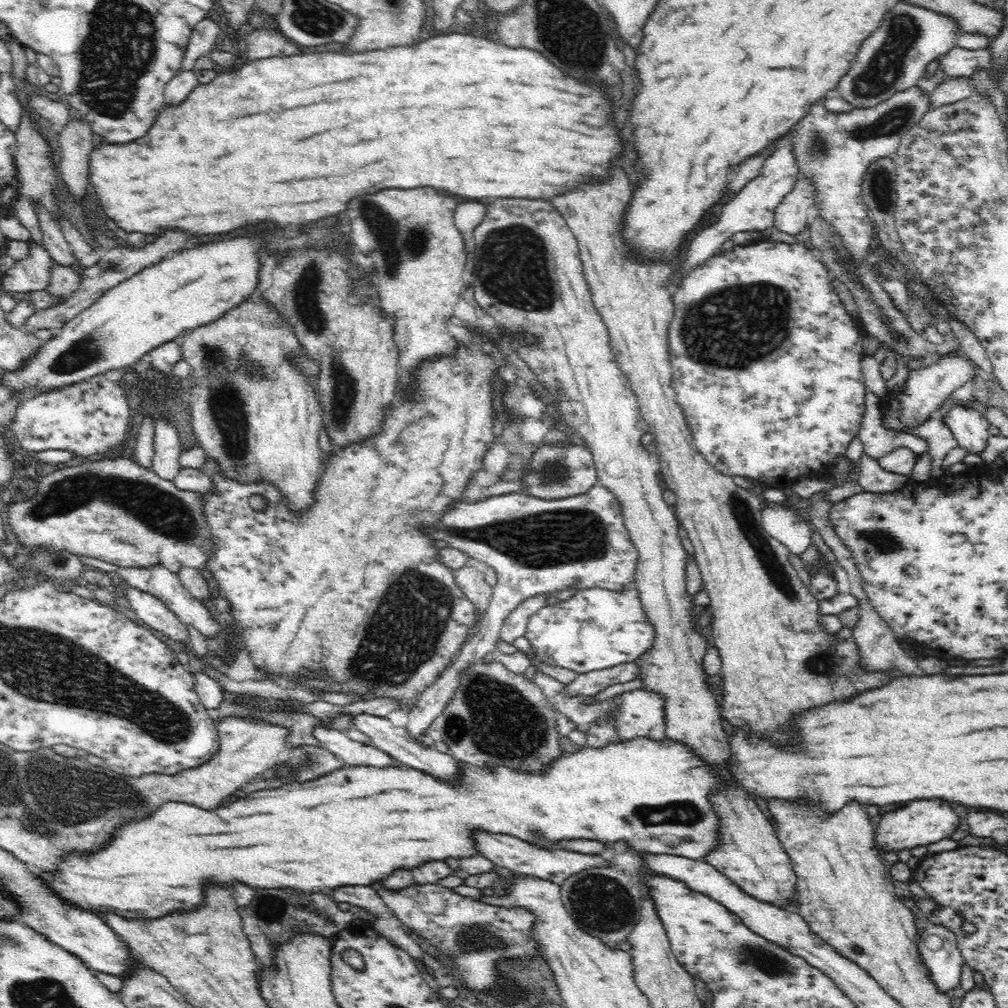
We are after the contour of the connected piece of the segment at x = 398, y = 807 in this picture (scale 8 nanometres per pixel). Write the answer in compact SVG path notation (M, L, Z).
M638 738L632 742L620 742L620 744L612 744L606 746L602 750L594 750L590 746L582 748L576 754L566 754L562 760L558 760L556 764L552 764L552 768L546 772L546 776L530 776L530 774L518 774L518 770L508 770L508 768L496 768L494 774L480 774L474 768L468 768L464 764L464 778L462 778L462 786L448 786L424 772L412 770L412 768L388 768L388 770L378 770L378 768L344 768L338 770L334 774L322 776L314 782L304 782L304 784L288 784L284 788L276 788L276 790L262 790L262 792L254 792L248 798L238 798L234 802L230 802L228 806L216 810L216 812L208 812L190 804L182 804L182 802L170 802L164 804L152 818L146 818L142 822L130 822L126 824L118 834L116 840L100 854L94 854L90 858L80 858L80 856L72 856L68 858L68 862L64 862L60 866L58 874L40 874L54 890L58 896L62 896L64 900L82 906L82 908L92 908L92 910L100 910L100 915L104 912L116 912L118 916L124 918L162 918L164 914L174 911L185 911L195 909L197 906L203 904L205 900L204 888L208 886L208 882L220 882L220 884L230 884L230 882L244 882L248 886L254 888L302 888L302 890L318 890L318 888L338 888L338 886L368 886L371 883L378 883L383 881L387 876L390 876L394 870L413 869L420 866L422 863L428 861L444 861L446 858L468 858L477 854L474 850L474 840L472 840L472 830L488 830L488 832L498 832L498 834L510 834L516 836L520 840L526 842L536 842L542 848L552 849L556 848L554 842L558 840L576 840L576 838L588 838L588 840L598 840L604 844L610 842L618 842L618 840L626 840L630 842L630 847L638 853L638 856L648 854L672 854L674 856L685 856L694 860L702 860L711 850L716 848L718 841L720 841L720 834L718 833L719 820L716 812L710 806L708 794L716 788L718 778L712 774L712 768L708 768L700 758L696 758L686 746L678 744L678 742L668 742L668 746L652 742L646 738Z

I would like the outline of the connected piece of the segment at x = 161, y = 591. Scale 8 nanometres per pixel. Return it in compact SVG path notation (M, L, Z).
M162 564L154 567L119 567L116 571L124 581L140 591L146 592L162 602L175 614L176 617L184 625L190 625L195 628L200 634L207 638L218 638L218 634L223 633L221 624L214 618L214 614L210 613L209 608L200 600L190 595L190 592L181 584L176 574L166 570Z

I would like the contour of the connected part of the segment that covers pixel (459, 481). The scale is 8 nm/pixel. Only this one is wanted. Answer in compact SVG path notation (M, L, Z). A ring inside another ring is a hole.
M474 336L470 350L464 346L454 358L442 358L440 362L426 362L418 374L416 374L416 402L402 400L402 406L396 410L390 410L384 422L384 432L376 438L368 438L368 442L358 440L346 444L344 450L334 452L334 458L324 464L322 472L322 482L316 484L316 506L312 510L302 512L302 516L296 516L300 512L292 512L286 506L286 499L281 492L274 488L269 482L248 482L240 484L237 480L226 478L219 470L217 460L208 460L200 470L212 476L214 486L218 488L218 496L204 496L206 500L206 524L210 529L210 536L214 538L212 551L216 549L214 558L210 558L210 570L214 574L214 582L218 586L218 592L226 596L226 600L232 602L232 618L236 620L234 624L240 626L242 630L234 628L234 638L240 638L240 648L250 655L252 663L256 664L260 670L268 668L270 674L298 674L302 668L308 670L310 678L316 676L326 676L328 682L340 684L340 686L350 686L350 689L357 696L366 694L376 694L376 696L390 696L402 702L410 704L412 698L423 692L424 688L431 687L431 684L438 678L446 667L451 664L453 657L457 655L461 645L467 640L470 629L478 620L475 606L460 591L460 587L452 576L452 569L444 566L440 560L440 552L433 545L433 539L429 538L428 530L432 529L441 520L444 512L454 503L464 501L462 494L470 482L470 476L482 468L482 460L486 454L486 444L492 442L492 416L494 416L494 406L492 406L492 378L496 372L496 362L490 354L480 352L484 344L484 336ZM252 494L260 494L268 500L266 510L254 510L248 503L248 498Z

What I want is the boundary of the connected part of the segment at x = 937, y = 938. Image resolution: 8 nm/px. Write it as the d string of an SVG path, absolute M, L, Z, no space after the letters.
M942 925L919 928L916 945L928 977L940 991L952 991L960 986L964 957L958 949L954 932Z

